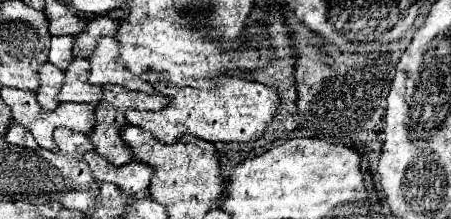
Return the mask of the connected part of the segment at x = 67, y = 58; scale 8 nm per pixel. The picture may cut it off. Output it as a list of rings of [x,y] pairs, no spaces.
[[[52,37],[52,47],[50,47],[48,61],[52,65],[56,65],[58,69],[66,69],[66,65],[70,65],[70,61],[74,59],[72,47],[74,47],[72,37]]]

